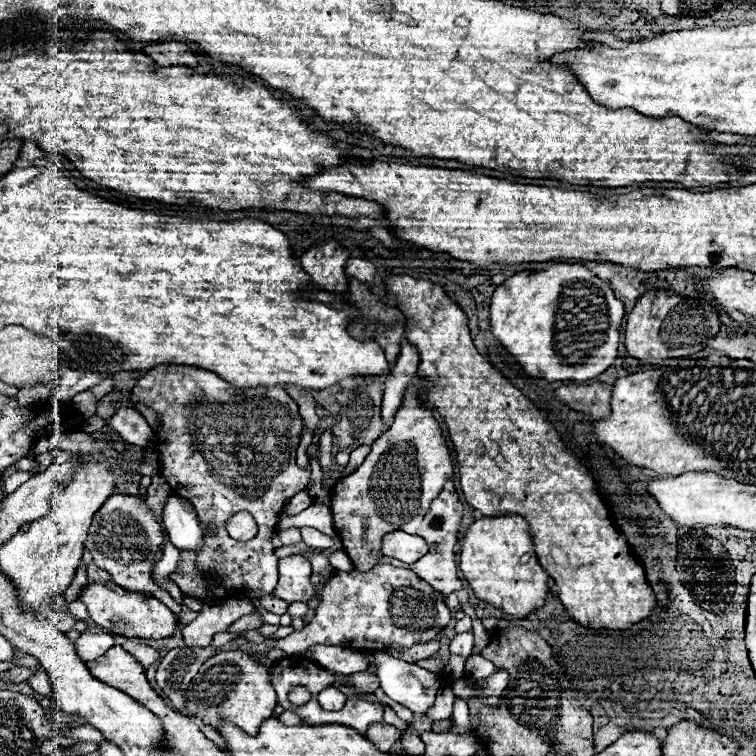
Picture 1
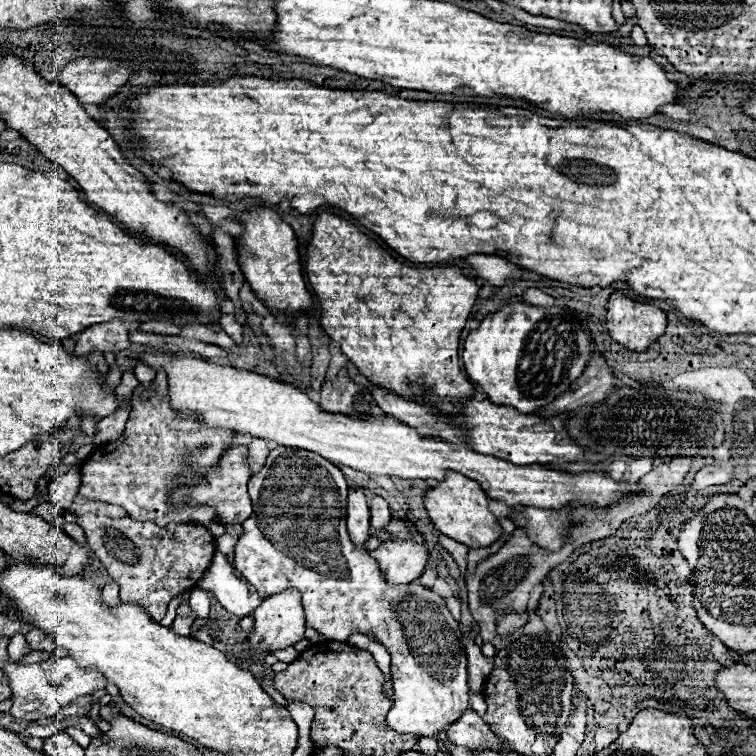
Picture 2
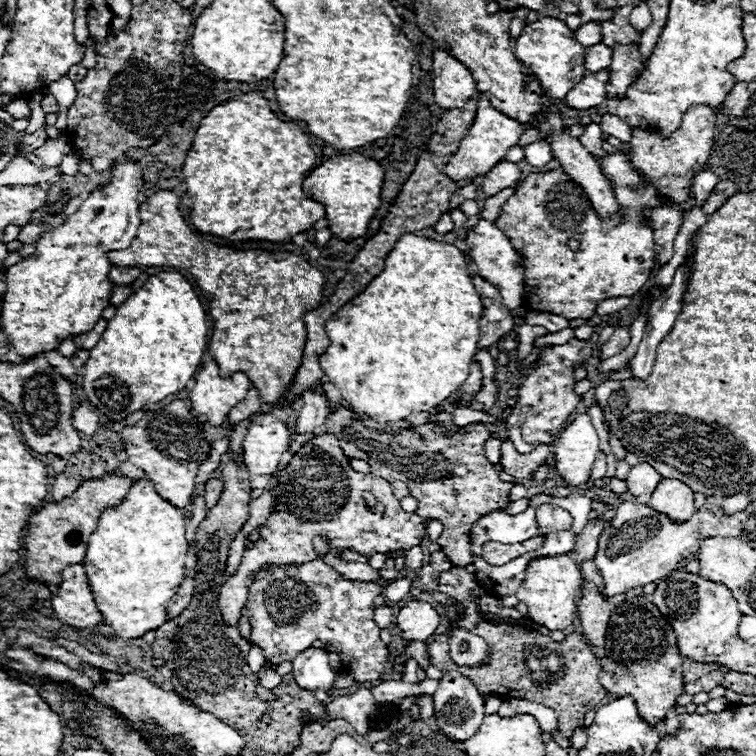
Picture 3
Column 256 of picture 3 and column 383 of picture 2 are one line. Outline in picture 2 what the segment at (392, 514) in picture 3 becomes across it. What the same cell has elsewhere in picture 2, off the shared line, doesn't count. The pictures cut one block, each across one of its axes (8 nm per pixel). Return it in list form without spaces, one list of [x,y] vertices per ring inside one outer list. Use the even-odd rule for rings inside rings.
[[[392,516],[386,532],[392,538],[382,540],[370,556],[378,560],[378,566],[390,584],[410,584],[422,576],[428,550],[414,538],[408,520]]]

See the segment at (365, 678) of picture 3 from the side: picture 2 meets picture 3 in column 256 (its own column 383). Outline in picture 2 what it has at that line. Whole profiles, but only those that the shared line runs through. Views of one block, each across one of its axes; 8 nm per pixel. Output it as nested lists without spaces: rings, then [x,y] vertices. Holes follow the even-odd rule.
[[[276,446],[260,472],[250,476],[248,494],[254,512],[244,520],[244,536],[234,546],[234,566],[258,590],[260,598],[274,596],[288,588],[296,588],[302,596],[306,612],[306,626],[318,630],[328,640],[344,642],[352,634],[376,636],[392,658],[390,674],[396,700],[386,714],[386,722],[400,734],[436,736],[448,728],[468,708],[468,682],[466,682],[466,646],[458,622],[452,618],[446,598],[424,588],[416,582],[392,586],[384,580],[376,560],[366,550],[356,548],[346,530],[346,496],[348,484],[340,468],[316,456],[314,452],[288,450]]]

